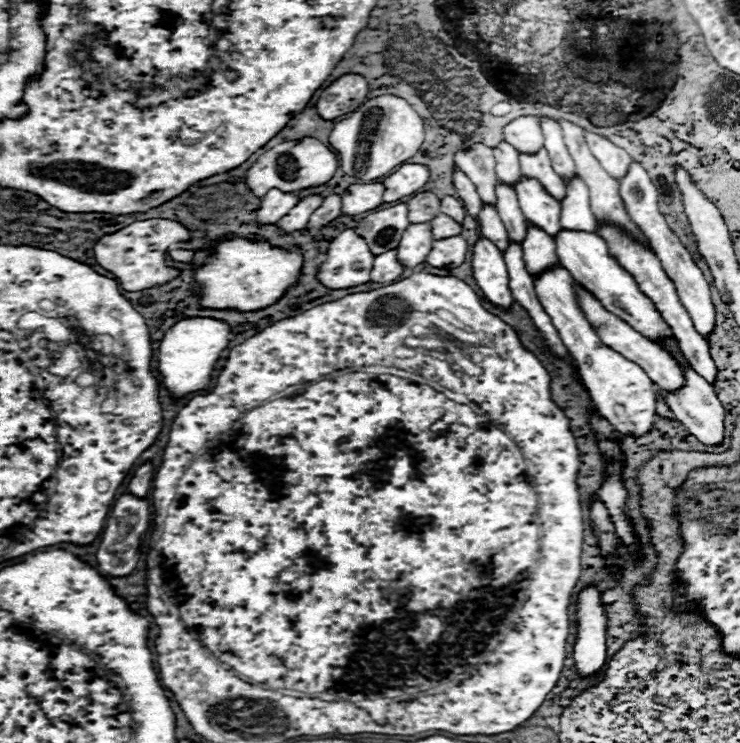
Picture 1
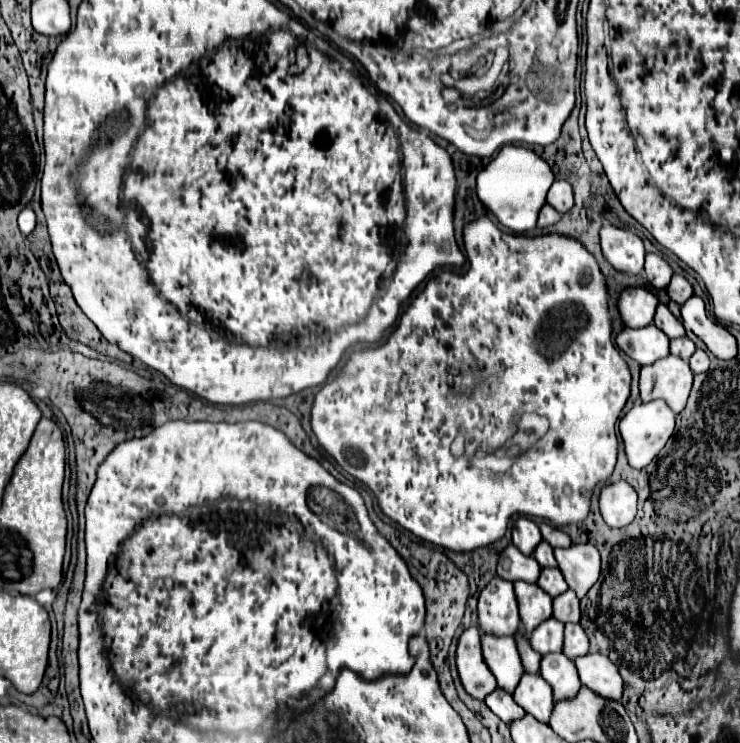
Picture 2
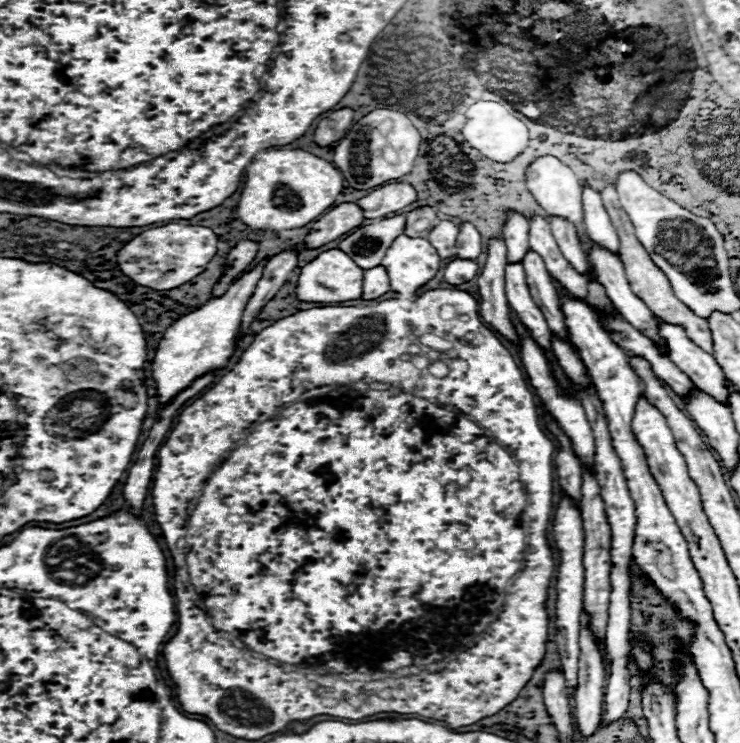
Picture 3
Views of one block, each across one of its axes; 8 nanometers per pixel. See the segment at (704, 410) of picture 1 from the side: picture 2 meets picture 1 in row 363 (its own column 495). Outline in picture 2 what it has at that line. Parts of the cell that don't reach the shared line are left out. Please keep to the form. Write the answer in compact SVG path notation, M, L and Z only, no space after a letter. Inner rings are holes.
M470 626L458 638L456 648L456 666L462 680L462 686L472 698L484 700L498 684L494 682L494 674L486 666L480 652L480 632L476 626Z

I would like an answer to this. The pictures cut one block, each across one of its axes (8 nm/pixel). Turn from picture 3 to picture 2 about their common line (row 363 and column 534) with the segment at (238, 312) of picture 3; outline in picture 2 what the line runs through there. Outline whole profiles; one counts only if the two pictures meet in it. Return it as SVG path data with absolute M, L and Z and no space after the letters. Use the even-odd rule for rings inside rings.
M502 146L496 158L478 174L478 198L498 218L502 226L516 234L526 234L536 228L538 214L546 204L546 194L554 182L550 166L532 150L522 146Z

